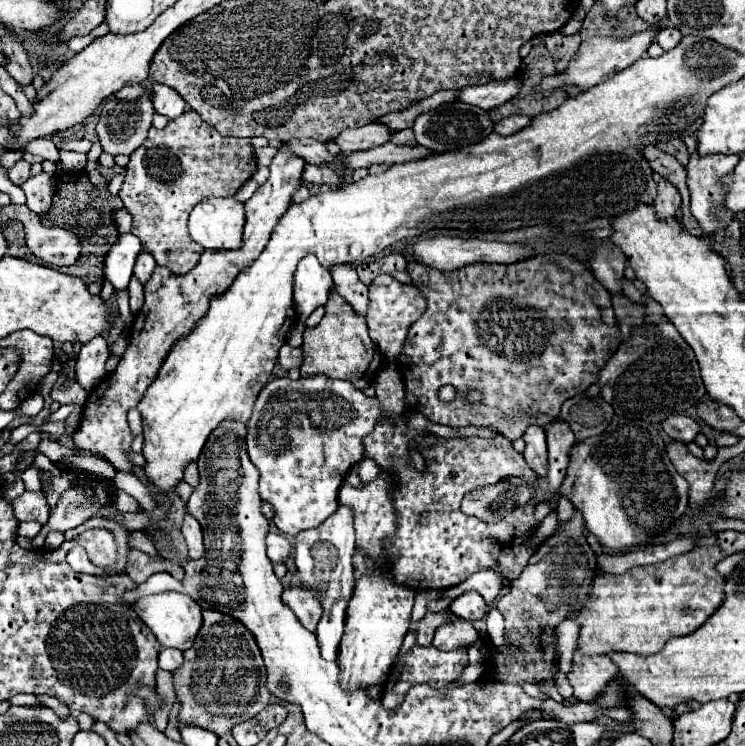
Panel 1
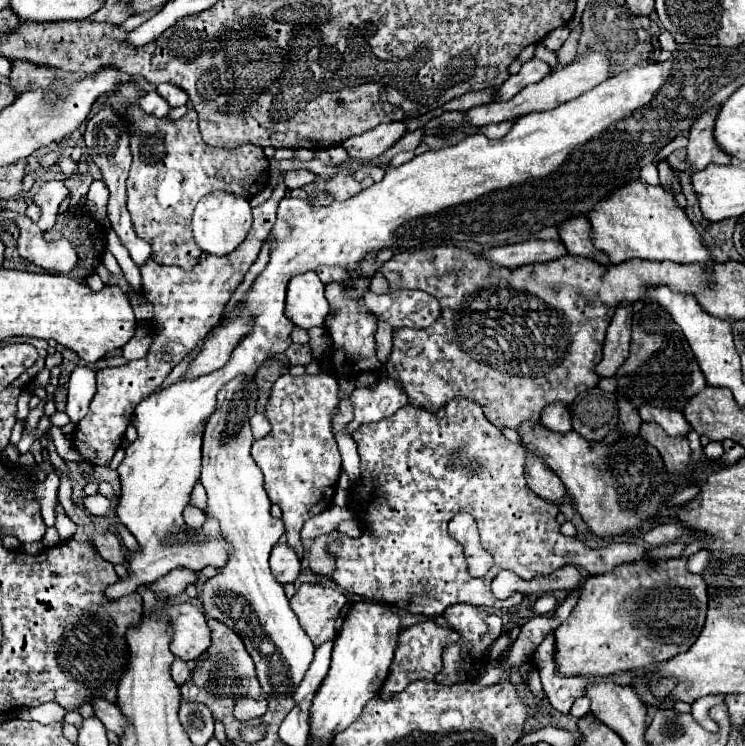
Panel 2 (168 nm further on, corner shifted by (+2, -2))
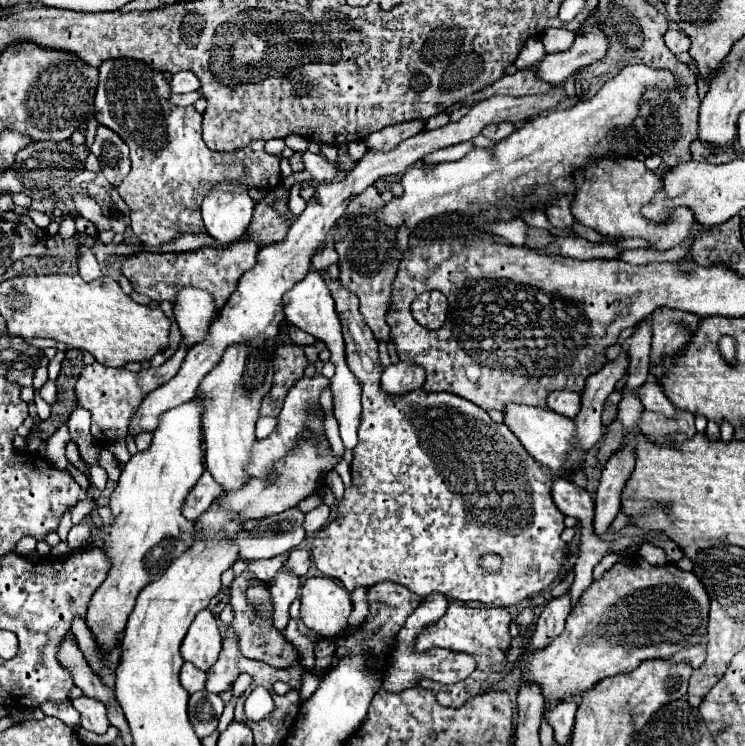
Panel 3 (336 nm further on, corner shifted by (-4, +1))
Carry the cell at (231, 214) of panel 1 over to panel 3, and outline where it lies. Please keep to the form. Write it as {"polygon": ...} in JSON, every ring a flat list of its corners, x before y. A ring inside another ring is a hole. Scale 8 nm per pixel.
{"polygon":[[220,184,202,202,206,232,222,246,240,240,252,222,254,200,242,184]]}

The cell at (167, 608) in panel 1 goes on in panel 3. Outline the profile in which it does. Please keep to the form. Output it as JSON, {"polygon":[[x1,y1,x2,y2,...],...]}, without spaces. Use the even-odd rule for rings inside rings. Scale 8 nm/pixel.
{"polygon":[[200,610,182,642,182,658,200,670,206,670,218,660,220,650,222,644,216,619,210,610]]}

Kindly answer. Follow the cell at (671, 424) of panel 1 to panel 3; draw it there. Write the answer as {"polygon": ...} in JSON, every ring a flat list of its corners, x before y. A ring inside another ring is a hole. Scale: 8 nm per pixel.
{"polygon":[[646,382,640,386,640,400,646,410,660,412,668,418,676,418,676,406,670,402,670,398,664,394,664,390,658,384]]}

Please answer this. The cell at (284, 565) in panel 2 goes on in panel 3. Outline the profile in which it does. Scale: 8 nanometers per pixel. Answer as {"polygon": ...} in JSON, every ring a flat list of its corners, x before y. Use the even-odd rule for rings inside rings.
{"polygon":[[284,564,270,580,270,590,274,596,274,628,284,630,290,620,288,608,300,592,300,578,288,570,288,564]]}

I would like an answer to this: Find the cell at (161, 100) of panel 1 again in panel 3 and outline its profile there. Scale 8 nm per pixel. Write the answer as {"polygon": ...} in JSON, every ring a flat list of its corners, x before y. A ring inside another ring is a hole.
{"polygon":[[178,72,170,80,170,90,174,94,186,94,186,92,194,92,198,88,200,88,200,82,192,72]]}

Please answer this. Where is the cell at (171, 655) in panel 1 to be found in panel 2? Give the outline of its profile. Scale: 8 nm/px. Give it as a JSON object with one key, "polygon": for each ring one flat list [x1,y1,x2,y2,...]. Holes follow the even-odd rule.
{"polygon":[[176,659,176,661,172,663,172,679,176,681,176,685,184,685,184,683,190,679,190,675,192,675,192,673,190,673,186,661]]}

